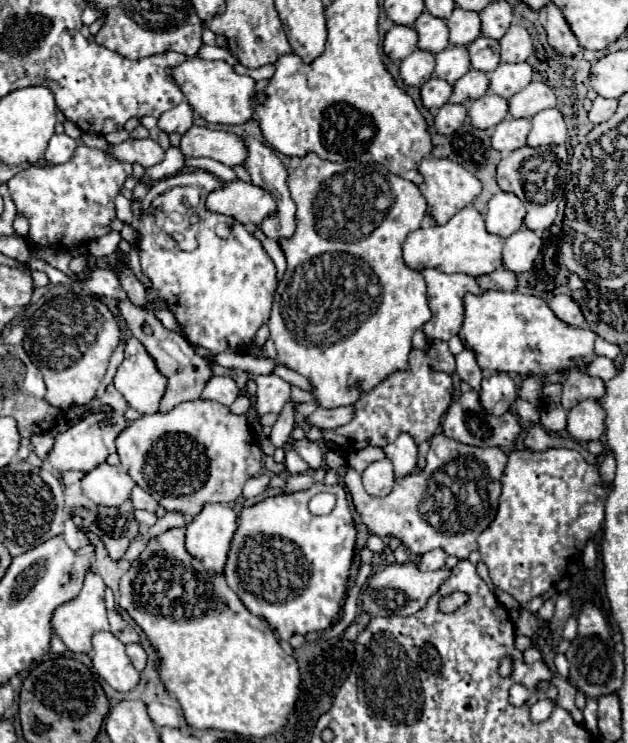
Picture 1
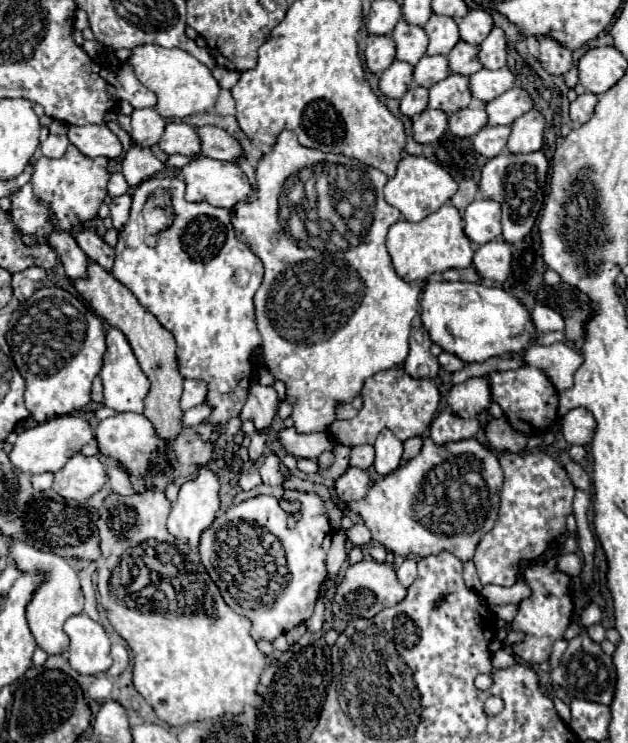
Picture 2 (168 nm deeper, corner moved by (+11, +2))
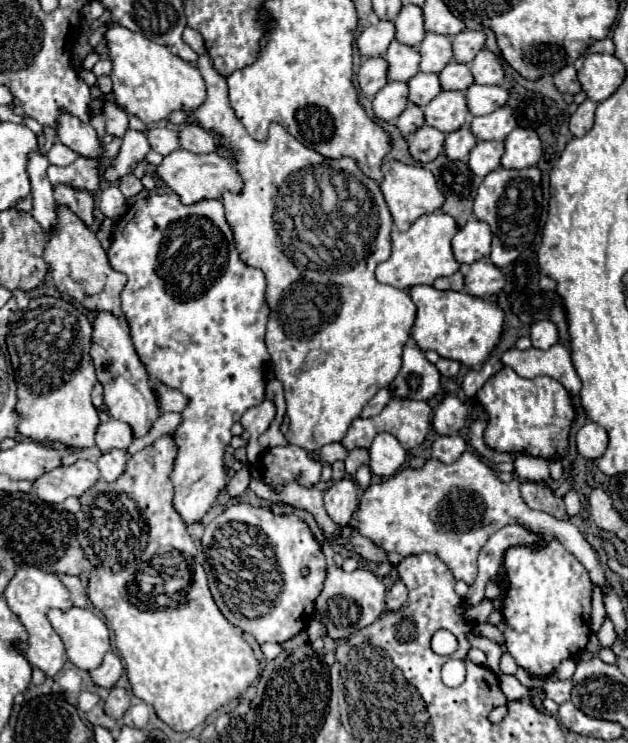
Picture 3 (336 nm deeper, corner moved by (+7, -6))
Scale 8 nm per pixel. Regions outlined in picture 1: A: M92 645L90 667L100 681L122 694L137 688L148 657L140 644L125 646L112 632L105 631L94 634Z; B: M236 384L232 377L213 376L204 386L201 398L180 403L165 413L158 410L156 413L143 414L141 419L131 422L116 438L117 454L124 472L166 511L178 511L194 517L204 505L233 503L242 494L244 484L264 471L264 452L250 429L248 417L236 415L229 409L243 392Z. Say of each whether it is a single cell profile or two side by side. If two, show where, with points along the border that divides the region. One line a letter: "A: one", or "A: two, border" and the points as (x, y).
A: two, border (126, 646), (125, 652), (131, 663), (141, 671)
B: two, border (201, 398), (216, 400), (228, 406)

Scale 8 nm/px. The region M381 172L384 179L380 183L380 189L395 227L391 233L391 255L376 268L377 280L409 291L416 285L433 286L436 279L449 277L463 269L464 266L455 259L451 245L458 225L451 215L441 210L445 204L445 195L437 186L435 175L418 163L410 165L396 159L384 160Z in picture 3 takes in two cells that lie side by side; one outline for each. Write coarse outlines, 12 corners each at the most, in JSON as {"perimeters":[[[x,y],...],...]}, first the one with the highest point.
{"perimeters":[[[384,160],[380,189],[407,231],[441,210],[445,195],[418,163]],[[437,210],[407,231],[392,228],[375,275],[409,291],[463,269],[458,225]]]}

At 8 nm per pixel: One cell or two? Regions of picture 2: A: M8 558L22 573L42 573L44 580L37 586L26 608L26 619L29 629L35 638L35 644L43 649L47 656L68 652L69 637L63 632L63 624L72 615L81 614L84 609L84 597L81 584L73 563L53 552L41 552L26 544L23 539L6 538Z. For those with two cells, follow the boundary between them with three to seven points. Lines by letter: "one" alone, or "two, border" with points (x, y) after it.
A: one

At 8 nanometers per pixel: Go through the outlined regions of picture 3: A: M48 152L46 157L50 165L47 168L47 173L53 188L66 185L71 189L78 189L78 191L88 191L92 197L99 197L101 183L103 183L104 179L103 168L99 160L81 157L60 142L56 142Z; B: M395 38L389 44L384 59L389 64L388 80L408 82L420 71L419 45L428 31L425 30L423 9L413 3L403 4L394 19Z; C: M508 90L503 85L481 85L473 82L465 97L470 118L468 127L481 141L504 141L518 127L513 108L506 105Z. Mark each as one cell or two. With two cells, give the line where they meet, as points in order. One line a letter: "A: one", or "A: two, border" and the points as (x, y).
A: two, border (80, 156), (77, 156), (69, 164), (62, 166), (50, 164)
B: two, border (396, 37), (398, 40), (417, 48)
C: two, border (505, 103), (503, 106), (499, 106), (487, 114), (473, 115), (471, 117)

